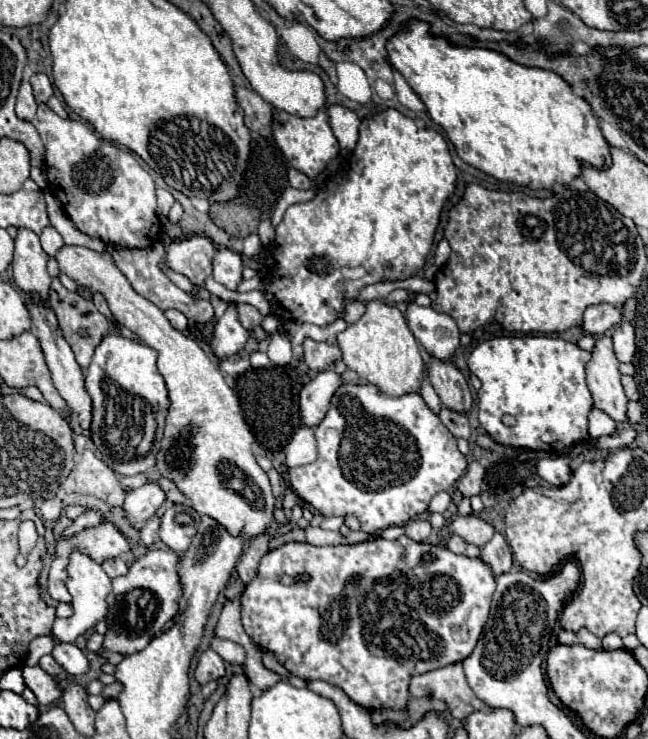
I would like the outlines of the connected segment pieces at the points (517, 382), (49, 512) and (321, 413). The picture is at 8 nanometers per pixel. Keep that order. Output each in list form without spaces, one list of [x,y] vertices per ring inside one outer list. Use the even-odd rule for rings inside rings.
[[[492,336],[480,342],[468,368],[482,382],[478,390],[478,420],[494,442],[510,448],[562,452],[588,436],[592,394],[586,386],[584,366],[590,352],[552,336]],[[512,414],[516,426],[504,426],[502,416]]]
[[[50,498],[50,500],[44,500],[40,504],[40,514],[42,518],[60,518],[62,514],[62,502],[58,498]]]
[[[332,370],[320,372],[314,380],[310,380],[302,392],[300,392],[300,418],[302,426],[316,428],[318,422],[326,416],[326,410],[330,406],[330,398],[336,392],[336,388],[342,384],[340,376]]]

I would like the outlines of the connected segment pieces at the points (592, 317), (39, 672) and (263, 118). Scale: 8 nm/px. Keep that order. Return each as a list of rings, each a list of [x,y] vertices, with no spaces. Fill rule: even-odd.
[[[598,304],[598,306],[588,306],[584,312],[584,330],[588,334],[604,334],[612,326],[622,322],[622,312],[616,306],[610,304]]]
[[[22,666],[22,676],[26,686],[36,694],[38,704],[52,704],[56,700],[60,700],[62,696],[62,688],[58,678],[46,674],[40,666]]]
[[[234,86],[236,102],[244,110],[246,128],[268,138],[270,136],[270,120],[272,120],[272,106],[264,102],[254,90],[244,86]]]

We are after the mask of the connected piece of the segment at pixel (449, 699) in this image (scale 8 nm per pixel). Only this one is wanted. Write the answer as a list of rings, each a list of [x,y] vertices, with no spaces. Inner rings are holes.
[[[450,664],[444,668],[414,676],[410,680],[408,690],[412,696],[434,696],[444,700],[448,704],[450,714],[460,720],[474,714],[474,710],[490,710],[470,690],[462,664]]]

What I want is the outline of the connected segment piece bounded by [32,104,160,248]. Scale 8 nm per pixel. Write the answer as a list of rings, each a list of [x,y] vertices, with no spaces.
[[[46,104],[38,106],[36,118],[32,120],[36,126],[42,144],[46,148],[46,162],[44,172],[48,176],[48,188],[50,192],[62,202],[66,214],[70,220],[82,230],[84,234],[90,234],[92,238],[100,238],[108,244],[122,244],[126,248],[148,248],[156,236],[158,236],[158,216],[156,216],[156,188],[152,176],[140,166],[138,158],[122,150],[120,146],[98,138],[94,130],[90,130],[86,124],[78,120],[62,120],[56,116]]]

